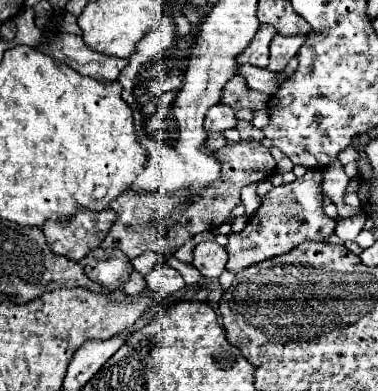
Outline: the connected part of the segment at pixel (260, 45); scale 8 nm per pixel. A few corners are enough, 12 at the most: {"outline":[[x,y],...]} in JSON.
{"outline":[[261,25],[237,59],[239,65],[267,67],[273,27]]}

